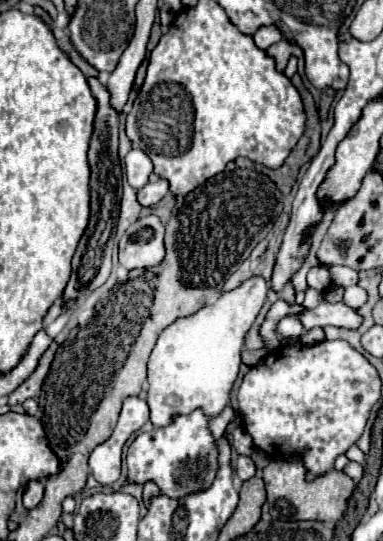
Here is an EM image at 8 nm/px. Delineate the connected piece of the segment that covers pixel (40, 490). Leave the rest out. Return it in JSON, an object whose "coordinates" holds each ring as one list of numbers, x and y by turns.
{"coordinates":[[30,480,24,490,24,508,30,510,30,508,38,506,42,496,44,496,44,484,40,480]]}

